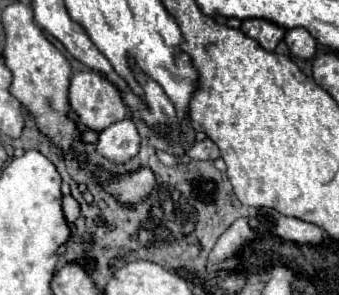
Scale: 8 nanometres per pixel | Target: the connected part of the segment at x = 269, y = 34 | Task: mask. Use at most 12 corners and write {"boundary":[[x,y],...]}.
{"boundary":[[244,20],[240,30],[272,52],[284,28],[260,20]]}

